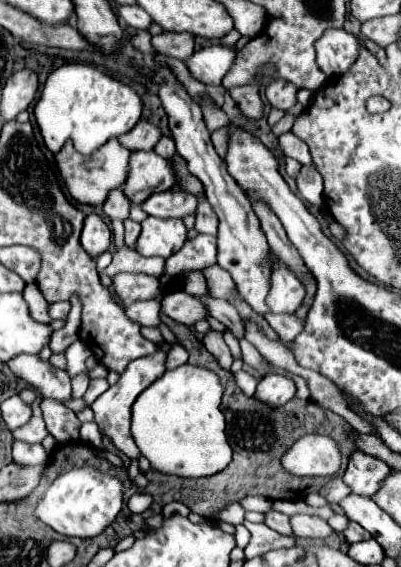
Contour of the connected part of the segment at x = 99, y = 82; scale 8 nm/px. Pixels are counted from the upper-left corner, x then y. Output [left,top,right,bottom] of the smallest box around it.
[34,63,142,155]

